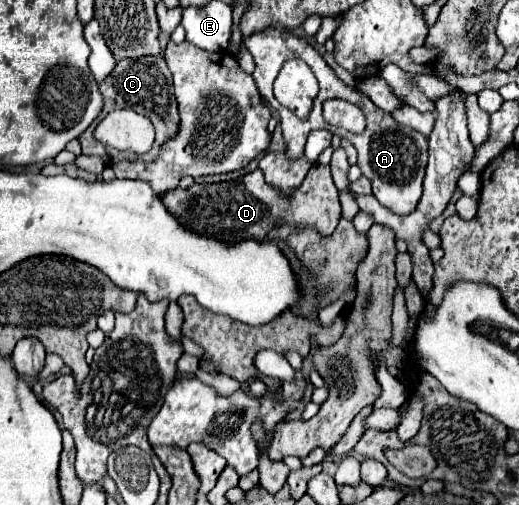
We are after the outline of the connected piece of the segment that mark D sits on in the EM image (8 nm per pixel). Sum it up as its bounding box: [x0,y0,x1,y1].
[161,164,341,242]

